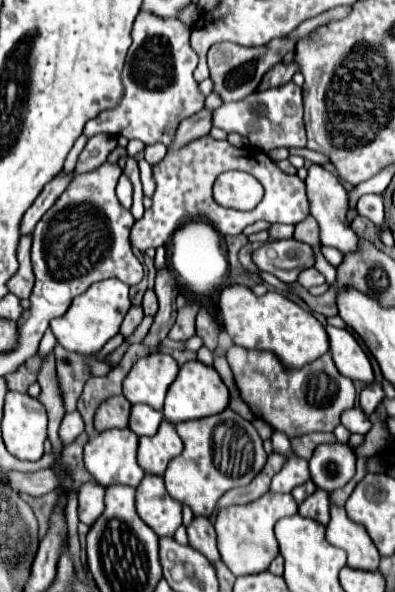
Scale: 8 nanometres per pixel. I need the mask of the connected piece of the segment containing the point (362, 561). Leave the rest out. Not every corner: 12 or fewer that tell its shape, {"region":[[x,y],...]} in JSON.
{"region":[[331,505],[327,541],[353,569],[375,571],[379,551],[345,507]]}

